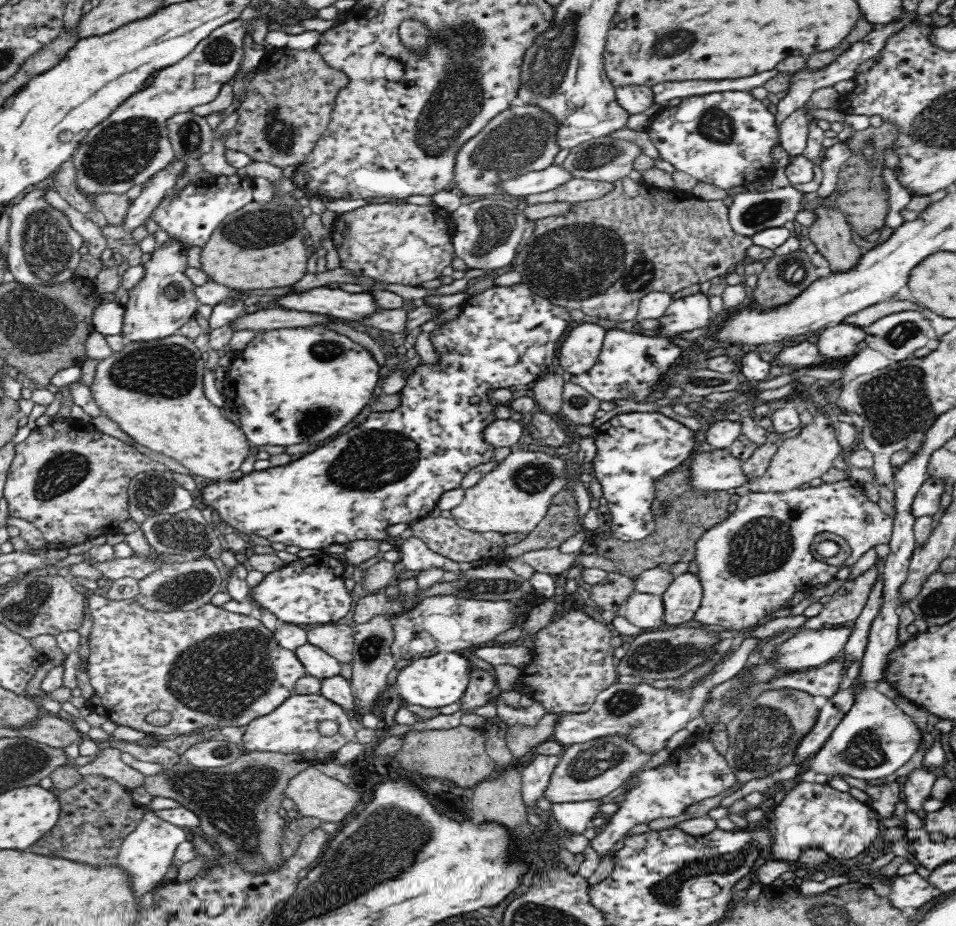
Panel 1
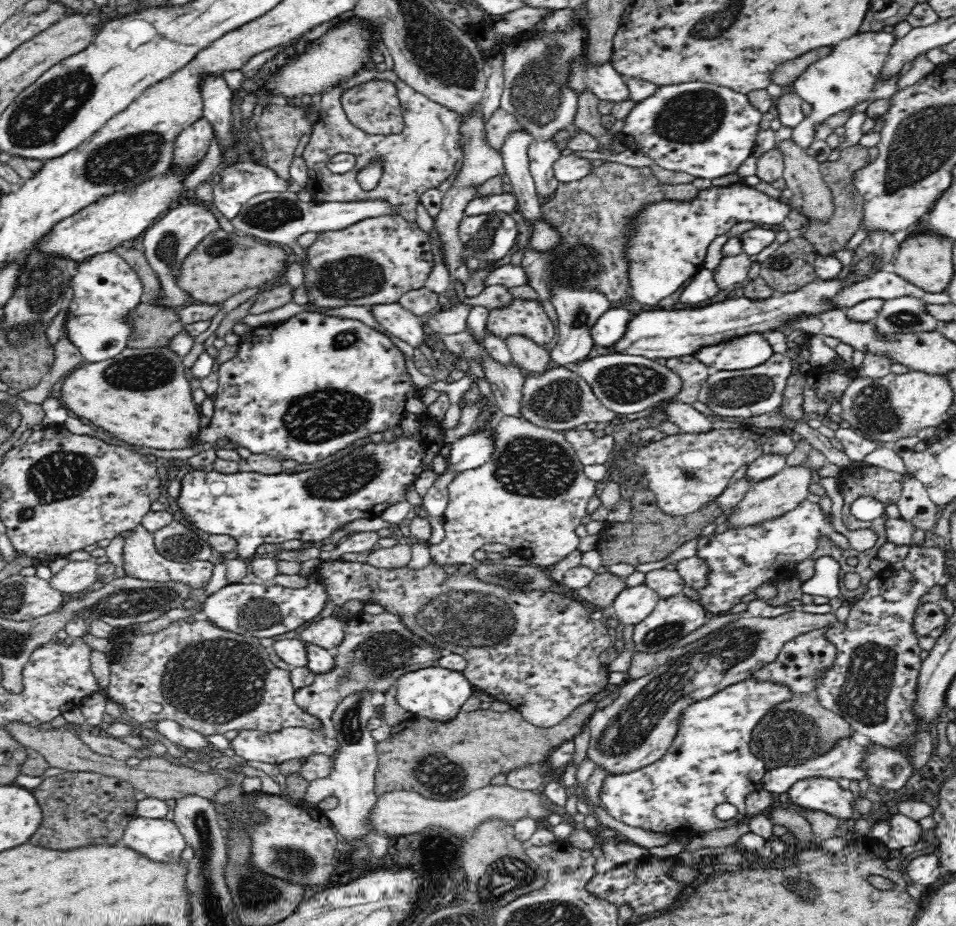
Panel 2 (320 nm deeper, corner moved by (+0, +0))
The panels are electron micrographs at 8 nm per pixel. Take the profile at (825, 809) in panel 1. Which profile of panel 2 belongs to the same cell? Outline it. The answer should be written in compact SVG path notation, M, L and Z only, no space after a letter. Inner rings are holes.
M809 777L796 782L786 794L790 797L790 803L794 803L806 809L822 810L822 812L828 812L828 814L832 814L832 816L836 816L836 818L842 818L842 820L857 817L853 810L853 795L850 790L841 788L836 779Z

